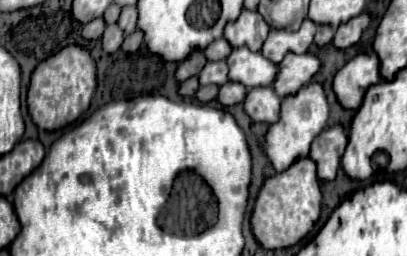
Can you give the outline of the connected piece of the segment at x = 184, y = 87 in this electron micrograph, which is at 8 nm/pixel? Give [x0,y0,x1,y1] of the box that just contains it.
[178,76,200,98]

